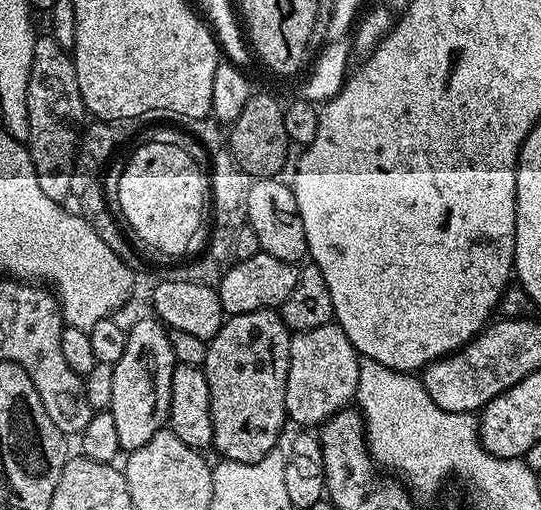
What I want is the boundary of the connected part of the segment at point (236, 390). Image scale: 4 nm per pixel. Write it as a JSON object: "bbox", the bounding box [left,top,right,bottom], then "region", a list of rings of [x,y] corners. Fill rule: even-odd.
{"bbox":[204,308,291,463],"region":[[[276,308],[260,309],[254,313],[235,313],[225,322],[205,346],[204,371],[207,391],[211,391],[212,448],[221,452],[226,461],[255,463],[273,449],[278,448],[281,428],[287,425],[285,396],[289,370],[289,339],[291,330],[281,322]]]}

